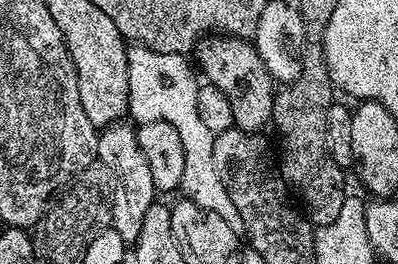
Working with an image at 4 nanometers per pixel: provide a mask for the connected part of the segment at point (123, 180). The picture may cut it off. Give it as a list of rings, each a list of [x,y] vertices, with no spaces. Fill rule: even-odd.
[[[126,121],[101,128],[98,137],[97,162],[110,170],[112,180],[110,227],[116,233],[120,233],[126,245],[133,245],[140,237],[140,224],[144,221],[144,213],[148,213],[148,209],[156,202],[152,171],[148,169],[148,161],[144,153],[140,153],[137,130]]]

